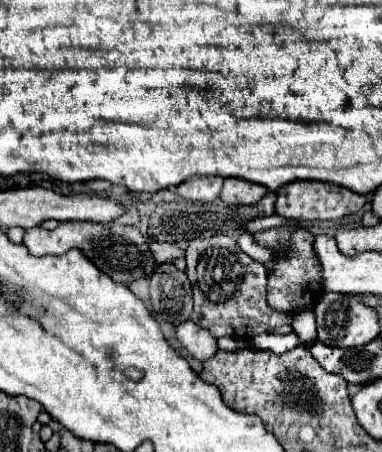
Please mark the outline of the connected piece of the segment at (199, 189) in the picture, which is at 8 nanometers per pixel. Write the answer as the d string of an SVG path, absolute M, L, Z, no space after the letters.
M188 177L188 181L184 181L182 185L178 185L178 195L188 199L188 201L214 201L220 195L222 189L222 177Z

